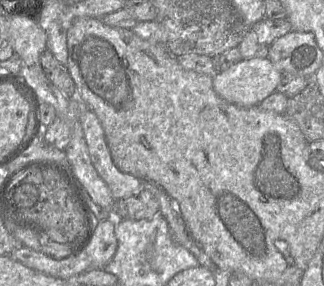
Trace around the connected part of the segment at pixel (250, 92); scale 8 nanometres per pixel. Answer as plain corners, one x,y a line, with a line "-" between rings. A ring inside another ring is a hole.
267,58
241,59
213,75
215,93
228,103
249,108
276,91
281,72

